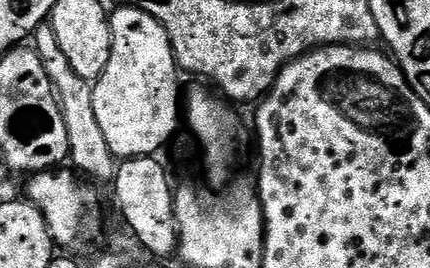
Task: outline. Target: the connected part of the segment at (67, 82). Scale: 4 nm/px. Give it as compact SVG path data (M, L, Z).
M50 21L42 22L33 35L33 49L41 56L41 64L45 64L45 76L55 89L55 98L61 108L61 116L65 116L65 132L69 138L69 162L80 175L88 174L99 182L110 183L117 169L115 153L105 144L105 136L97 124L97 115L93 113L93 86L77 72L73 72L69 60L65 60L65 52L57 44L57 36L53 32Z

